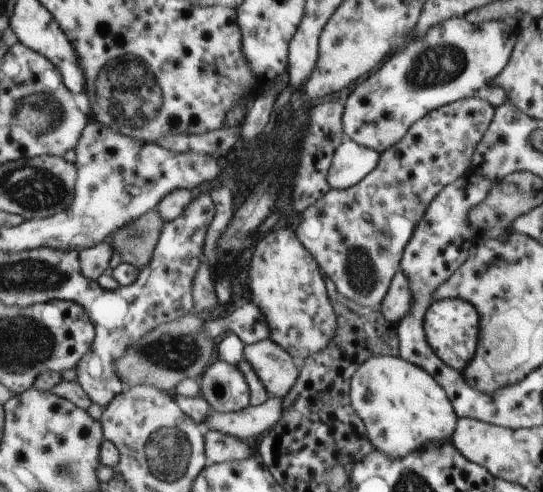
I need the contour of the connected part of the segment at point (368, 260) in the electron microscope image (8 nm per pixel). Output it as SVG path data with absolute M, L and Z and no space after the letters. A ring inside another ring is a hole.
M478 98L455 101L445 107L431 111L429 115L424 116L409 128L409 133L405 136L405 139L402 139L400 143L394 144L389 150L380 154L380 161L376 169L372 170L361 182L345 190L331 189L323 198L320 198L314 205L307 207L303 211L302 222L300 222L296 230L296 234L301 244L309 250L310 255L314 258L314 261L317 262L320 272L325 273L325 276L335 285L336 291L339 294L342 294L346 299L353 301L360 307L367 307L368 309L380 307L388 297L388 291L392 286L393 277L397 275L397 272L400 270L403 249L411 239L413 230L424 217L430 202L440 193L440 190L469 173L478 144L484 139L484 133L489 129L489 123L493 120L495 115L496 109L494 109L492 105L487 104L484 100Z

